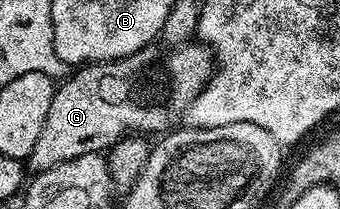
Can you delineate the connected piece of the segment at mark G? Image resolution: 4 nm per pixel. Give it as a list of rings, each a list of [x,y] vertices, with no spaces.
[[[201,42],[141,48],[128,58],[88,64],[71,71],[74,73],[70,77],[67,75],[61,81],[63,84],[55,87],[52,106],[48,106],[48,118],[44,118],[44,130],[40,130],[40,139],[36,146],[32,146],[32,154],[28,158],[29,171],[40,173],[60,162],[80,158],[80,154],[105,153],[127,134],[169,133],[177,125],[174,123],[185,117],[190,104],[206,88],[215,71],[215,53]]]

